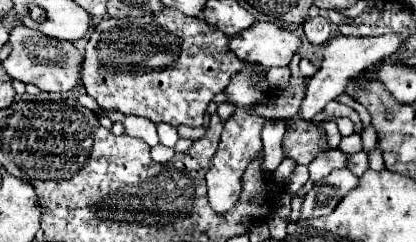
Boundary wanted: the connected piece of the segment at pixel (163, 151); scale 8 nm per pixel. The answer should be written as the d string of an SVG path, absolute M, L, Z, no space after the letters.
M157 144L155 148L151 148L151 158L153 158L155 162L159 162L159 164L169 162L173 156L175 156L175 150L173 150L173 148L167 148L167 146L163 146L163 144Z

